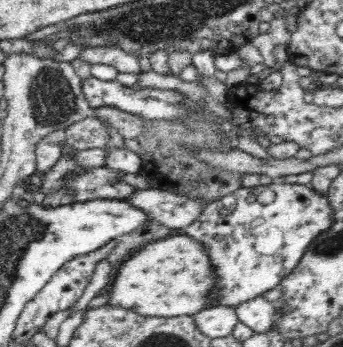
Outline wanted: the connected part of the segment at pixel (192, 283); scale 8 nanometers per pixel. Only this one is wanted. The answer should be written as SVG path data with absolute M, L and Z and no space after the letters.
M183 232L171 236L169 239L145 245L137 255L123 261L113 284L106 291L109 296L106 306L133 309L135 313L143 317L193 316L210 303L210 297L207 295L213 289L213 283L215 283L215 278L211 272L211 262L209 262L209 256L207 256L203 244Z

